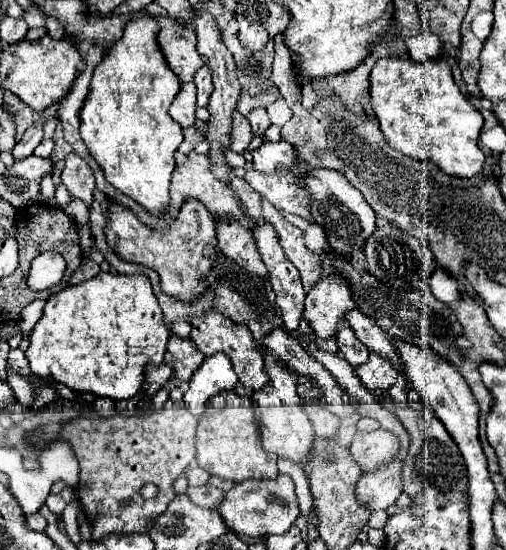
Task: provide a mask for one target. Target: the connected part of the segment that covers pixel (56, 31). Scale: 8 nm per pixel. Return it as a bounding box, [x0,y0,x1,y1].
[46,16,64,40]

